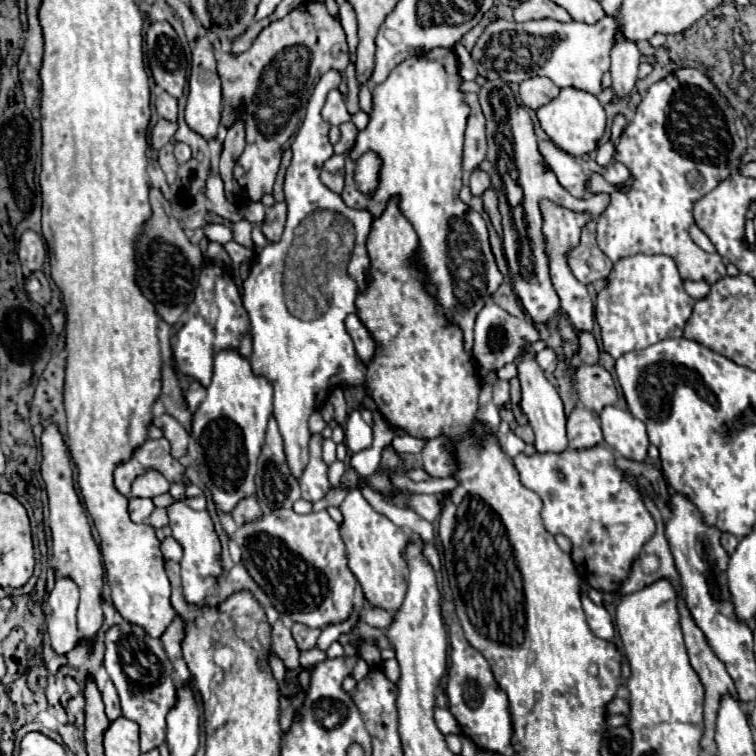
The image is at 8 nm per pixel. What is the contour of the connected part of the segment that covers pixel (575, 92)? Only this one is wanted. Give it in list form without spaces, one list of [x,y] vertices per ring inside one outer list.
[[[561,88],[559,96],[553,98],[549,104],[537,108],[537,120],[539,126],[547,132],[547,136],[565,152],[571,156],[583,156],[597,148],[599,138],[605,130],[605,110],[599,104],[599,100],[579,88]]]

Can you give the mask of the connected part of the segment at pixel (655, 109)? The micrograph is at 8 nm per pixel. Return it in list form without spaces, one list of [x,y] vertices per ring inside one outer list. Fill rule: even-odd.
[[[681,68],[667,78],[655,82],[641,104],[637,106],[635,118],[625,126],[621,140],[615,148],[615,160],[625,164],[633,176],[633,186],[627,194],[611,194],[609,206],[601,212],[597,220],[597,246],[611,260],[635,254],[663,254],[675,260],[677,270],[683,280],[705,280],[715,284],[725,278],[725,264],[721,256],[707,254],[689,238],[689,226],[693,224],[693,204],[711,192],[721,180],[725,180],[733,170],[737,170],[741,156],[745,154],[745,128],[737,120],[735,110],[729,106],[727,98],[711,84],[711,80],[693,68]]]

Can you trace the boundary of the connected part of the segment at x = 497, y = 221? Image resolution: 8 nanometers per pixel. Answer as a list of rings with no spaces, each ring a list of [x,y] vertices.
[[[489,188],[489,190],[485,190],[485,194],[481,198],[483,198],[483,208],[485,208],[485,212],[489,214],[489,218],[493,222],[493,228],[497,230],[497,234],[501,234],[501,216],[499,216],[499,210],[497,210],[495,192]]]

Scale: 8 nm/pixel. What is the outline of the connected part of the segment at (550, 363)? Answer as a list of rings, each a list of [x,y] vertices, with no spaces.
[[[545,348],[537,354],[537,362],[545,372],[553,372],[557,366],[557,354],[551,348]]]

